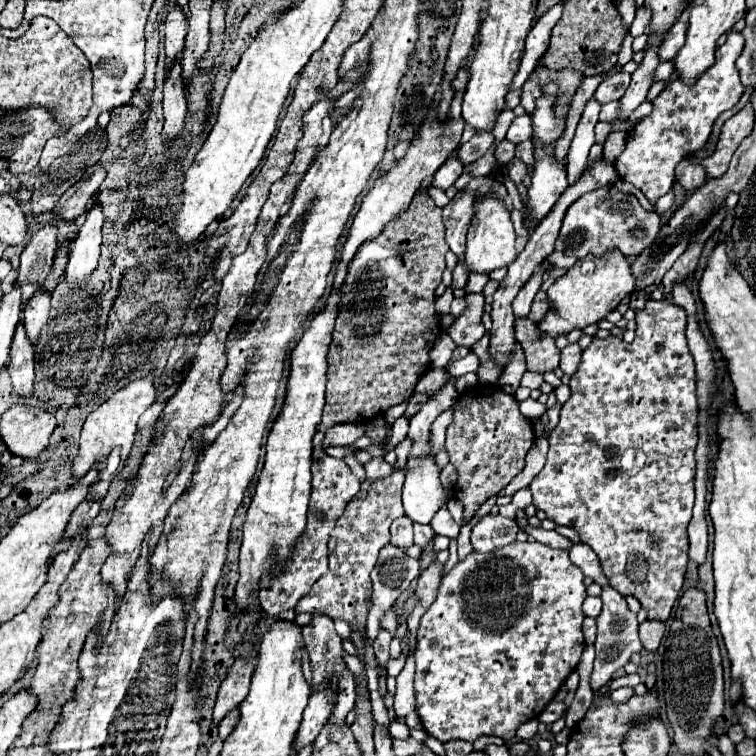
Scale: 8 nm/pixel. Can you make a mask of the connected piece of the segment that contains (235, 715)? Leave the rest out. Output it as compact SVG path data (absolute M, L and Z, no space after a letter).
M231 710L231 712L219 722L219 738L221 738L221 740L225 740L225 738L231 734L231 730L233 730L235 724L237 724L237 720L239 720L239 710Z

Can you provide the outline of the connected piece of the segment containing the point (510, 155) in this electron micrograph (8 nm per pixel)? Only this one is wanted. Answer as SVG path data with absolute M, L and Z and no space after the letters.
M508 140L500 142L495 151L495 157L500 164L508 164L515 156L516 145Z

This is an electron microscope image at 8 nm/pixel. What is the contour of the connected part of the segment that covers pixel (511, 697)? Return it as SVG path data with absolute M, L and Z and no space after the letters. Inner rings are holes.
M515 540L509 546L503 546L491 554L471 552L465 560L457 562L453 566L453 570L443 576L443 580L439 584L437 600L421 616L421 622L417 628L415 698L417 698L417 714L421 718L425 732L435 736L441 742L455 740L455 738L473 742L481 734L493 734L493 736L499 736L503 740L511 740L523 722L537 718L545 710L545 706L559 692L565 678L577 668L581 652L585 648L585 640L583 640L583 632L581 632L581 622L585 618L581 604L585 598L587 598L587 594L585 594L585 584L583 584L583 572L569 560L569 552L555 550L555 548L539 544L539 542L517 542Z

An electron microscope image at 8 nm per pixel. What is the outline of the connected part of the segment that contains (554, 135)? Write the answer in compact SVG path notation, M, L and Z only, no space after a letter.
M547 84L543 98L537 100L537 108L531 114L533 136L547 144L555 144L565 130L565 120L557 120L553 116L553 98L557 98L557 86Z

